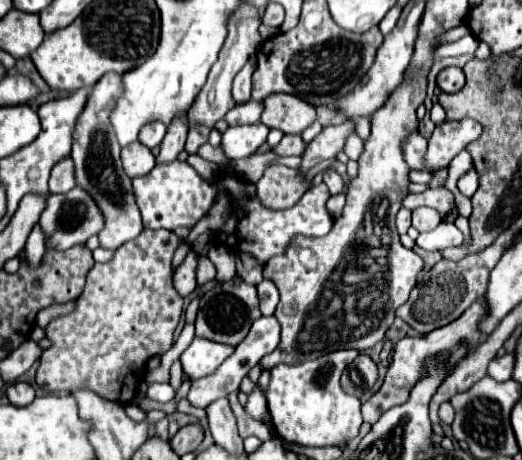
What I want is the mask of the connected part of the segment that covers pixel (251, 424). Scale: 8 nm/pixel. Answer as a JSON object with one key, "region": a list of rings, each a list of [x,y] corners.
{"region":[[[235,391],[233,395],[229,395],[227,399],[229,399],[229,405],[231,405],[231,409],[233,409],[233,415],[237,417],[239,435],[241,435],[241,437],[262,436],[262,442],[270,439],[269,427],[245,413],[245,409],[243,409],[243,407],[239,405],[239,401],[237,401],[237,393],[239,393],[239,391]]]}

